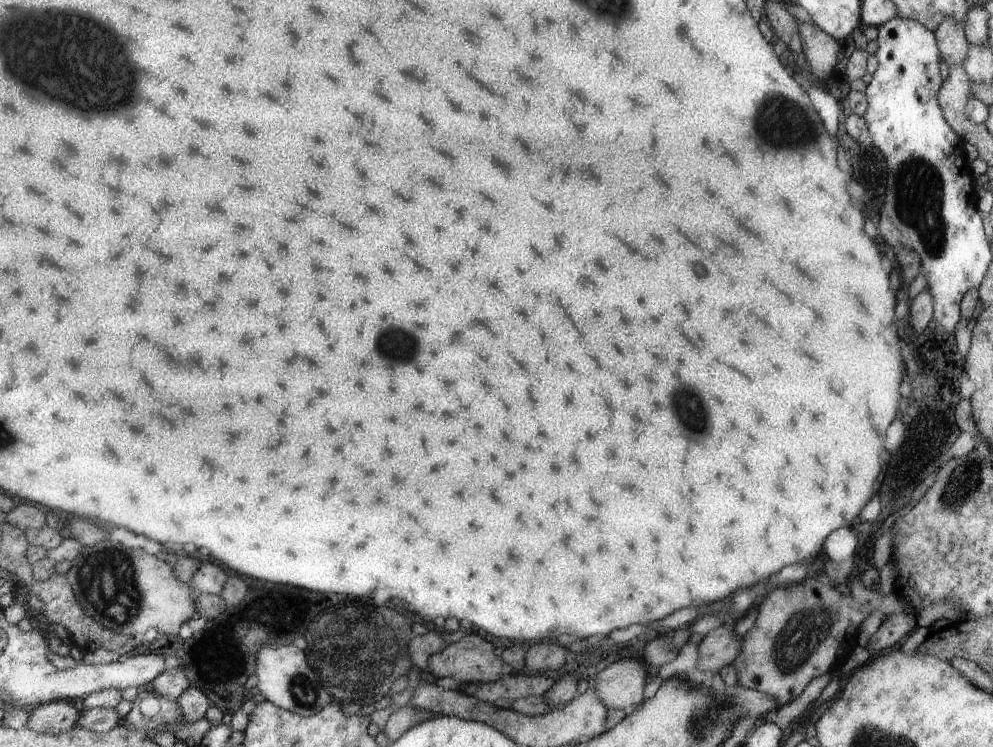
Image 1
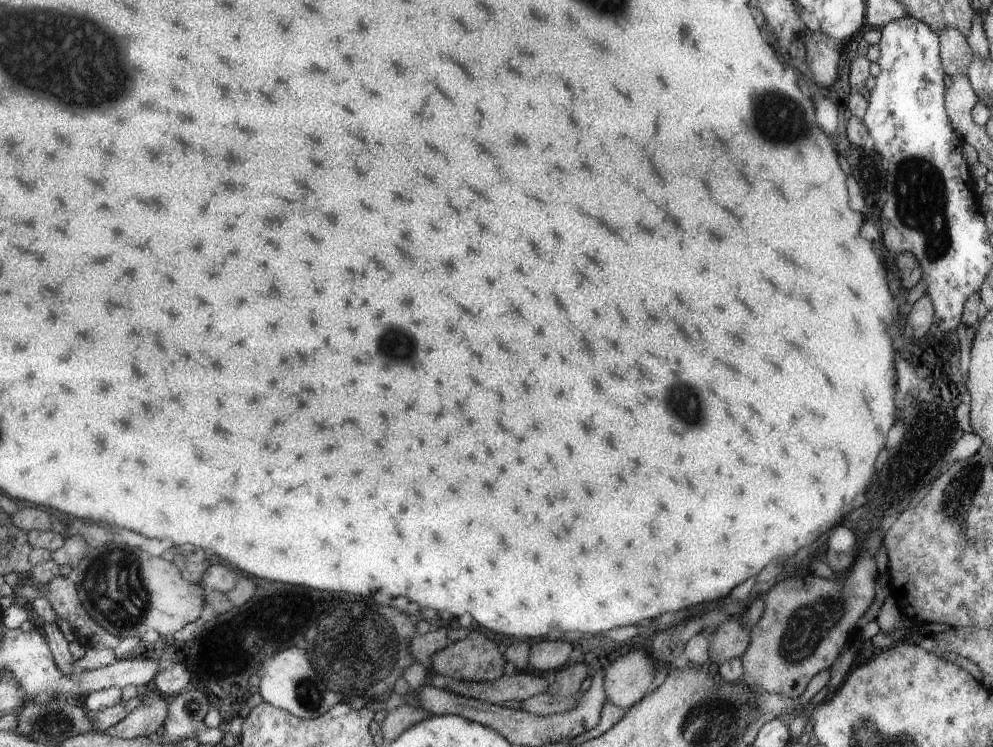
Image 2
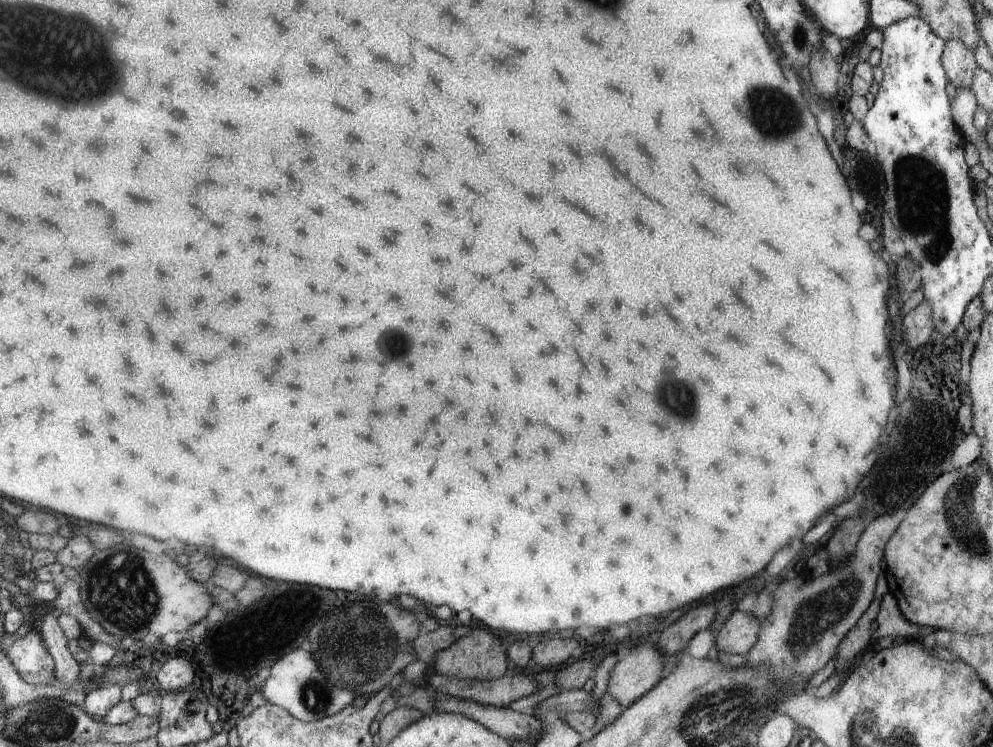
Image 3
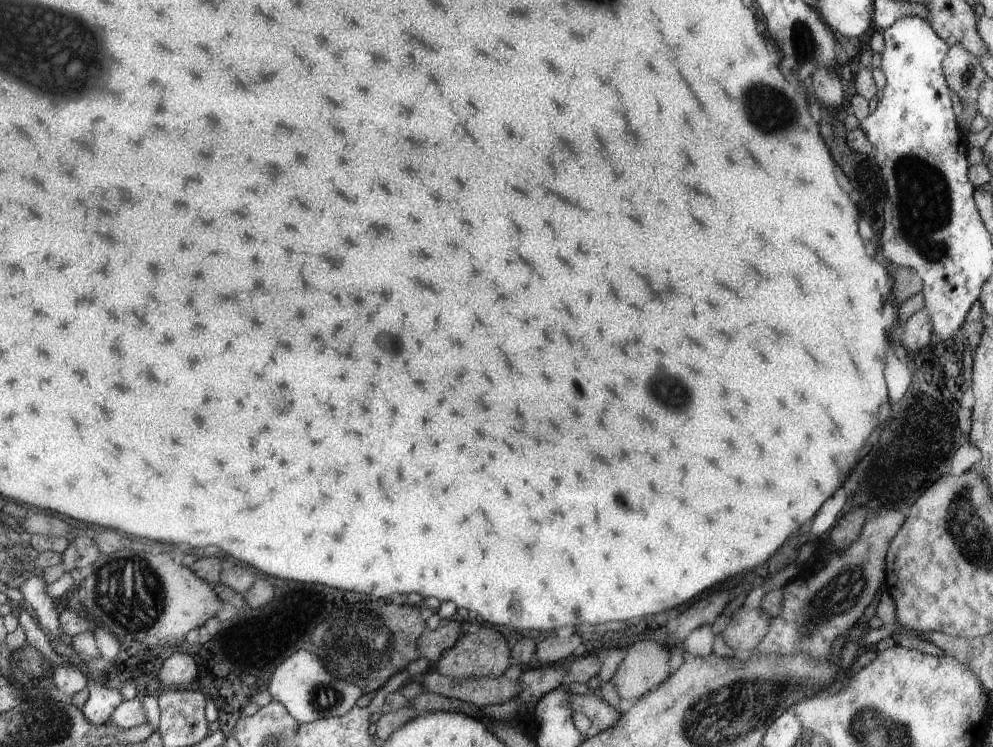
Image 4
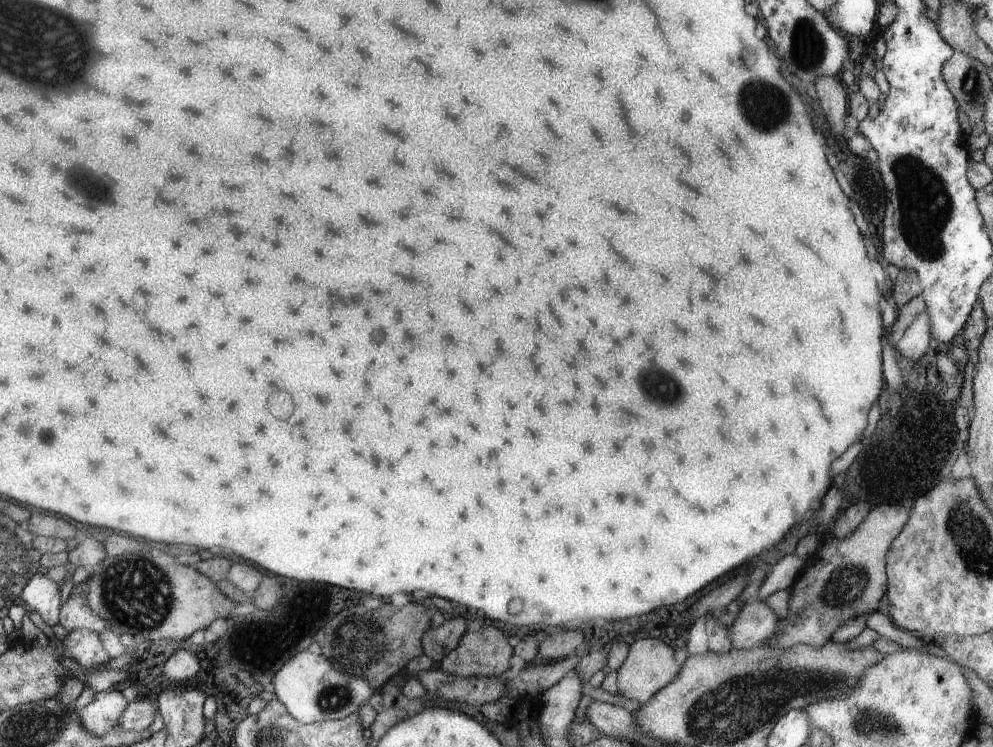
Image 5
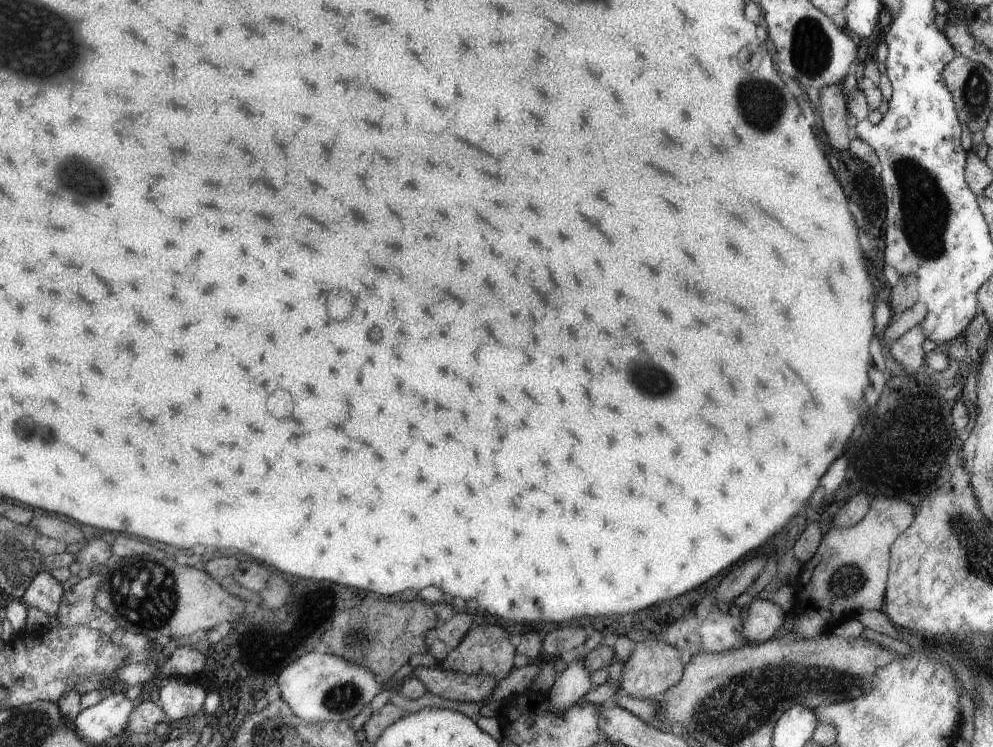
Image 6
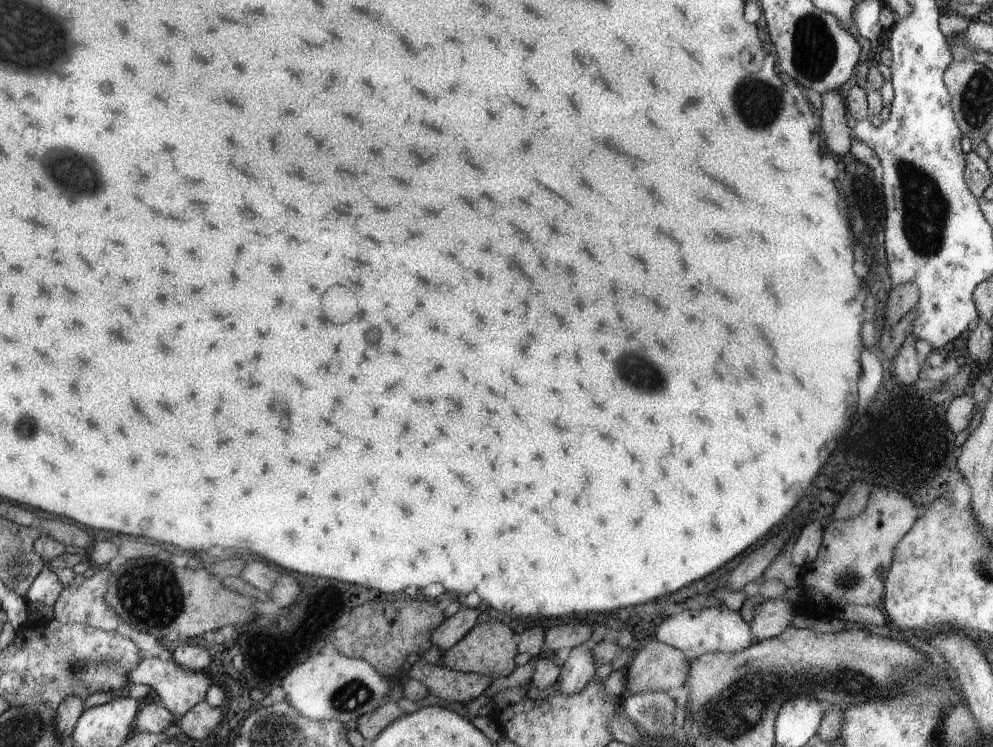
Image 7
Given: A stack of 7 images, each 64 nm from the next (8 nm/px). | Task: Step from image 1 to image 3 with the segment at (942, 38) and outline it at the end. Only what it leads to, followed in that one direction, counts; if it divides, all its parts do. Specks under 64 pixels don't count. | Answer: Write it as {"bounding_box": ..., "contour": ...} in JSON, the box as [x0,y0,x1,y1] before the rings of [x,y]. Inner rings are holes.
{"bounding_box":[941,38,977,90],"contour":[[[949,38],[945,42],[945,50],[941,54],[941,66],[945,70],[947,80],[955,88],[967,88],[971,90],[971,82],[977,70],[977,62],[973,56],[973,50],[967,48],[961,40]]]}

